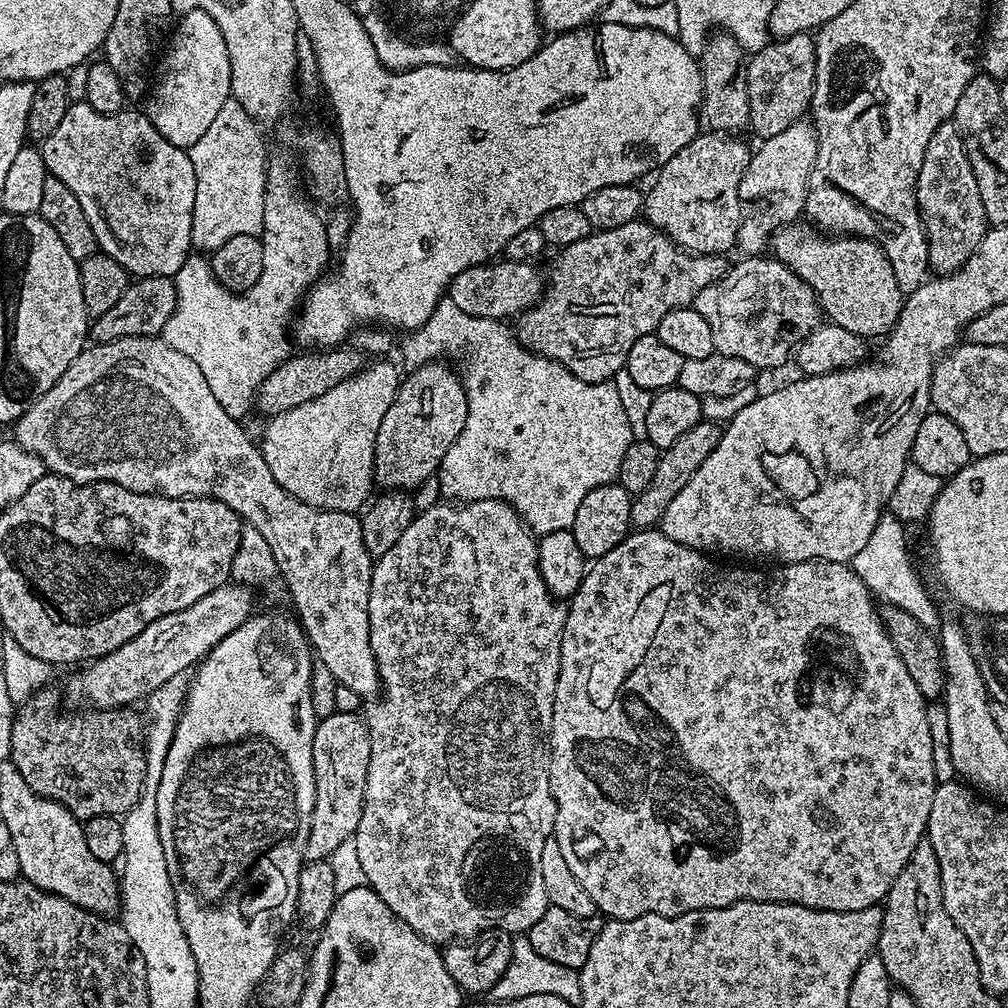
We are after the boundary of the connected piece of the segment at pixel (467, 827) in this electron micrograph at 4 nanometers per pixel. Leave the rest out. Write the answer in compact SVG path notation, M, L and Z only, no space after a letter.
M470 500L470 501L467 501L467 502L464 502L464 503L461 503L461 504L460 504L460 505L459 505L459 506L453 506L453 505L452 505L452 504L451 504L451 503L448 503L448 502L439 502L439 503L440 503L440 504L436 504L436 505L434 505L434 506L433 506L433 508L428 508L428 509L426 509L426 510L425 510L425 512L424 512L424 509L423 509L423 511L421 511L421 512L420 512L420 513L419 513L419 515L417 515L417 516L416 516L416 517L415 517L415 518L413 518L413 520L412 520L412 521L411 521L411 522L410 522L410 526L406 526L406 534L402 534L402 538L398 538L398 542L394 542L394 546L390 546L390 550L386 550L386 554L382 554L382 555L381 555L381 556L380 556L380 557L378 557L378 559L377 559L377 560L376 560L376 561L375 561L375 563L373 563L373 565L372 565L372 581L371 581L371 582L370 582L370 602L369 602L369 603L368 603L368 617L369 617L369 618L370 618L370 650L374 650L374 658L375 658L375 659L376 659L376 665L377 665L377 666L378 666L378 674L379 674L379 675L380 675L380 687L381 687L381 689L382 689L382 695L381 695L381 696L380 696L380 697L379 697L379 699L377 699L377 700L376 700L376 701L375 701L375 702L372 702L372 703L376 703L376 702L377 702L377 704L372 704L372 705L370 705L370 706L369 706L369 708L368 708L368 716L367 716L367 715L366 715L366 723L367 723L367 726L368 726L368 733L369 733L369 734L370 734L370 766L369 766L369 767L368 767L368 769L367 769L367 770L366 770L366 782L365 782L365 783L364 783L364 805L363 805L363 806L362 806L362 818L358 818L358 830L357 830L357 831L356 831L356 834L355 834L355 837L354 837L354 839L355 839L355 842L356 842L356 845L357 845L357 846L358 846L358 862L359 862L359 863L360 863L360 865L361 865L361 866L362 866L362 874L363 874L363 875L364 875L364 879L365 879L365 881L366 881L366 884L367 884L367 887L370 887L370 888L373 888L373 890L374 890L374 891L376 891L376 893L377 893L377 894L378 894L378 898L382 898L382 902L386 902L386 906L390 906L390 910L391 910L391 911L392 911L392 912L393 912L393 913L394 913L394 915L396 915L396 916L399 916L399 917L400 917L400 919L402 919L402 920L404 920L404 921L405 921L405 922L406 922L406 923L408 923L408 925L409 925L409 926L410 926L410 930L414 930L414 931L415 931L415 932L416 932L416 933L418 933L418 935L420 935L420 936L421 936L421 937L422 937L422 938L423 938L423 940L428 940L428 941L430 941L430 942L431 942L431 943L432 943L432 944L434 944L434 945L437 945L437 946L447 946L447 945L449 945L449 944L451 944L451 943L453 943L453 942L460 942L460 941L463 941L463 940L464 940L464 939L465 939L465 938L475 938L475 937L477 937L477 936L479 936L479 935L480 935L480 933L482 933L482 932L485 932L485 931L486 931L486 930L487 930L487 928L501 928L501 930L502 930L502 931L504 931L504 932L511 932L511 933L513 933L513 934L524 934L524 933L527 933L527 931L528 931L528 928L529 928L529 927L530 927L530 926L534 926L534 922L538 922L538 918L542 918L542 914L546 914L546 910L547 910L547 909L548 909L548 907L549 907L549 906L550 906L550 905L549 905L549 903L548 903L548 899L547 899L547 898L546 898L546 885L544 885L544 884L543 884L543 883L542 883L542 846L546 846L546 842L547 842L547 841L548 841L548 840L550 840L550 839L553 839L553 836L554 836L554 829L555 829L555 827L556 827L556 803L555 803L555 802L554 802L554 798L553 798L553 797L552 797L552 791L551 791L551 790L550 790L550 754L551 754L551 753L552 753L552 746L551 746L551 743L550 743L550 741L551 741L551 739L552 739L552 715L553 715L553 714L554 714L554 690L555 690L555 689L556 689L556 683L557 683L557 682L558 682L558 670L559 670L559 669L560 669L560 643L561 643L561 642L562 642L562 630L563 630L563 629L564 629L564 623L565 623L565 622L566 622L566 614L567 614L567 613L568 613L568 610L567 610L567 607L565 607L565 605L564 605L564 604L563 604L563 603L561 603L561 601L560 601L560 600L559 600L559 599L557 599L557 597L555 597L555 596L553 596L553 595L551 595L551 594L550 594L550 593L549 593L549 590L548 590L548 587L547 587L547 586L546 586L546 582L545 582L545 581L544 581L544 579L543 579L543 578L542 578L542 574L541 574L541 573L540 573L540 565L539 565L539 564L538 564L538 540L537 540L537 537L536 537L536 536L535 536L535 535L533 535L533 533L532 533L532 532L531 532L531 531L529 531L529 529L528 529L528 528L527 528L527 527L525 527L525 525L524 525L524 524L523 524L523 523L522 523L522 521L521 521L521 518L520 518L520 516L519 516L519 515L518 515L518 514L517 514L517 512L516 512L516 511L515 511L515 510L513 510L513 508L512 508L512 507L510 507L510 505L508 505L508 504L507 504L507 503L506 503L506 502L502 502L502 501L501 501L501 500Z

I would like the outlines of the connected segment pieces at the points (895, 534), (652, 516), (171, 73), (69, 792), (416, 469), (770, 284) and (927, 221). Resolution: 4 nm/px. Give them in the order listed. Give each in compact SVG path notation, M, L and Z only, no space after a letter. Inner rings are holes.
M885 512L880 516L874 533L870 534L870 540L850 561L850 567L862 578L863 584L877 599L908 612L922 626L934 632L941 627L942 619L940 620L940 614L928 596L925 586L918 582L918 576L908 556L906 532L906 526L896 515Z
M701 422L690 430L686 430L686 434L682 434L682 438L678 438L678 442L674 442L674 446L661 451L658 470L654 470L654 479L650 482L650 486L646 486L646 490L639 492L633 499L633 529L652 530L659 525L661 518L666 514L666 506L670 506L670 502L677 496L678 490L682 490L682 486L686 486L686 482L690 482L694 470L698 470L698 466L702 466L702 462L706 462L706 458L710 458L714 446L718 446L721 431L719 423Z
M202 10L183 13L175 21L174 31L167 41L166 51L155 69L146 96L148 120L162 138L187 150L213 124L218 110L222 109L222 104L231 94L230 54L226 54L226 38L222 38L218 22Z
M45 686L29 698L15 713L12 722L12 758L18 774L26 778L26 786L40 796L57 800L70 814L83 822L99 816L123 817L138 802L144 789L146 739L142 720L132 713L131 707L111 710L87 710L81 716L60 716L60 696Z
M444 362L422 364L411 369L409 376L400 381L394 402L378 426L378 438L374 442L372 474L381 489L408 492L440 470L446 450L454 446L462 426L466 426L466 390L463 379Z
M764 254L744 258L737 268L729 267L717 284L696 295L694 306L714 330L716 352L742 358L757 370L789 363L800 343L822 323L822 309L812 287L782 261Z
M955 122L938 126L930 142L926 142L926 158L922 158L922 170L918 172L916 183L916 205L928 239L929 269L936 274L956 272L974 250L978 250L990 225L962 134Z

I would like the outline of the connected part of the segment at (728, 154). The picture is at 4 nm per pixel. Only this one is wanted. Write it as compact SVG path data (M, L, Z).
M701 131L659 168L654 176L656 185L647 189L643 219L693 256L724 256L736 248L742 215L738 186L753 153L740 140L743 139Z

